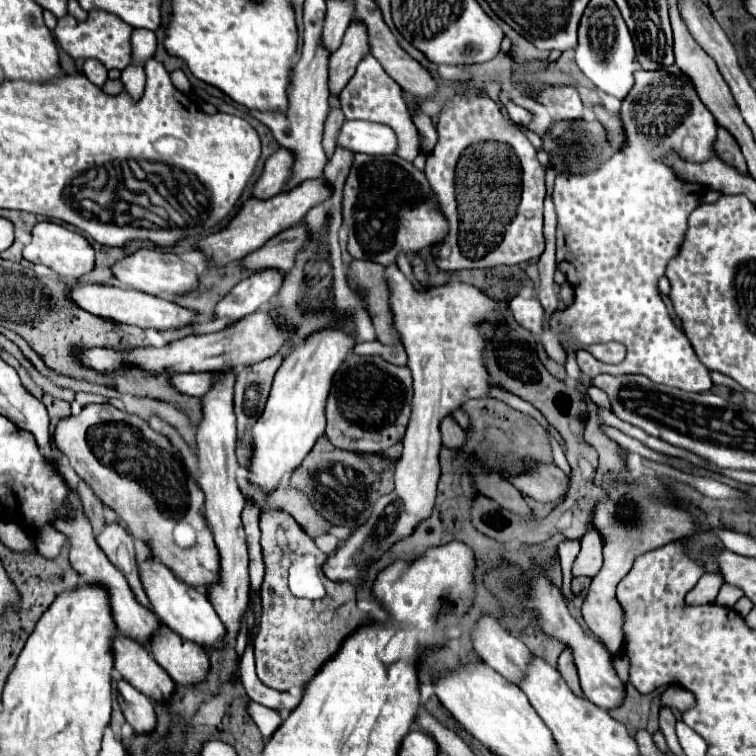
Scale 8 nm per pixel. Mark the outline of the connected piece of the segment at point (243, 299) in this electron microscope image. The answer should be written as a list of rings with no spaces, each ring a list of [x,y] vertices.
[[[262,268],[254,272],[244,282],[236,284],[228,296],[224,296],[216,306],[218,318],[244,318],[244,314],[252,314],[260,306],[268,304],[282,288],[284,274],[276,268]]]

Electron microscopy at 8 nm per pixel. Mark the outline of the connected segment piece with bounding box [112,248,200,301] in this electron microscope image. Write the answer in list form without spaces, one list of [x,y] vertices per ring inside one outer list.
[[[140,248],[132,256],[116,262],[112,266],[112,272],[120,280],[120,284],[124,284],[124,286],[170,301],[173,301],[177,296],[190,294],[200,286],[200,278],[194,270],[168,270],[166,252],[150,250],[150,248]]]

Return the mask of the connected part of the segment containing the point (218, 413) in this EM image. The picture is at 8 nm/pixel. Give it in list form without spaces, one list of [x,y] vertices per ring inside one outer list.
[[[224,370],[224,376],[212,386],[208,396],[202,396],[202,408],[204,408],[204,420],[198,424],[198,466],[202,470],[200,486],[206,494],[206,508],[204,516],[210,522],[216,546],[220,550],[220,582],[218,586],[212,586],[208,592],[208,598],[218,612],[220,620],[226,626],[226,638],[224,644],[230,644],[236,640],[238,628],[240,628],[240,616],[246,610],[248,604],[248,552],[246,552],[246,540],[244,540],[244,528],[240,520],[240,512],[244,508],[244,496],[236,482],[236,416],[232,408],[232,388],[234,388],[234,372]]]

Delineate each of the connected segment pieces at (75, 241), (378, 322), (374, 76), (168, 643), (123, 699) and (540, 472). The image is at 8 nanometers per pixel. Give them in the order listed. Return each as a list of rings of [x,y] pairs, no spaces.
[[[40,222],[34,226],[32,242],[24,250],[24,258],[34,264],[48,266],[52,272],[56,272],[66,282],[72,282],[94,270],[94,248],[90,246],[90,242],[82,234],[62,224],[56,224],[56,222]]]
[[[354,260],[350,266],[350,278],[356,286],[368,290],[368,314],[372,316],[377,340],[386,345],[393,345],[393,333],[399,333],[394,326],[394,314],[390,310],[390,286],[384,276],[386,268],[368,262]]]
[[[371,54],[359,62],[352,80],[346,84],[344,92],[340,92],[340,100],[342,100],[342,112],[348,120],[374,120],[374,122],[392,126],[392,130],[398,134],[400,148],[396,154],[400,158],[412,162],[418,156],[416,126],[414,126],[412,118],[408,116],[408,108],[402,98],[402,90],[400,90],[400,86],[396,86],[396,82],[392,82],[392,78],[388,78],[386,70],[376,62],[376,58]]]
[[[162,624],[160,634],[152,642],[154,660],[180,686],[198,686],[206,680],[210,658],[202,646],[188,642]]]
[[[124,680],[118,682],[118,704],[126,716],[126,722],[134,728],[136,734],[154,732],[156,728],[154,704]]]
[[[540,464],[532,472],[510,476],[510,482],[526,496],[538,502],[558,504],[570,490],[570,478],[554,464]]]

